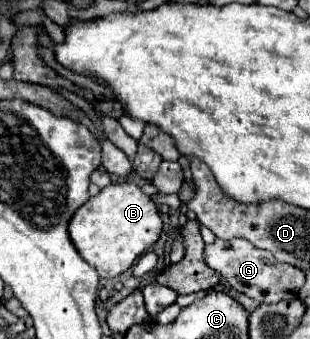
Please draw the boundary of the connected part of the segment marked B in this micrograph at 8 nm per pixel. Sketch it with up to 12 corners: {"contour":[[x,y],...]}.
{"contour":[[136,182],[78,208],[70,238],[100,278],[158,242],[164,222]]}

